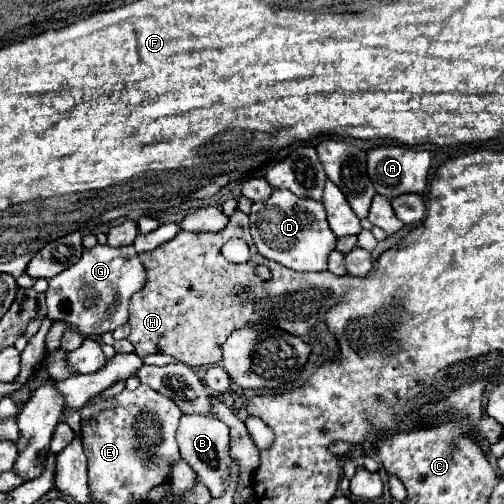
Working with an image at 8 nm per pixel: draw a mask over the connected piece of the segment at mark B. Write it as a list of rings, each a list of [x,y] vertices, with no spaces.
[[[182,415],[180,427],[176,433],[176,441],[180,445],[182,459],[196,471],[198,481],[202,481],[212,497],[218,497],[230,477],[230,431],[228,427],[210,415]]]

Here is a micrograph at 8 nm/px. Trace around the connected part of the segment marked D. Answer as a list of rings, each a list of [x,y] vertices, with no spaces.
[[[274,189],[266,201],[252,203],[248,213],[250,233],[260,255],[294,271],[326,271],[326,257],[336,245],[330,225],[326,225],[324,205],[310,197],[298,197],[288,189]]]

